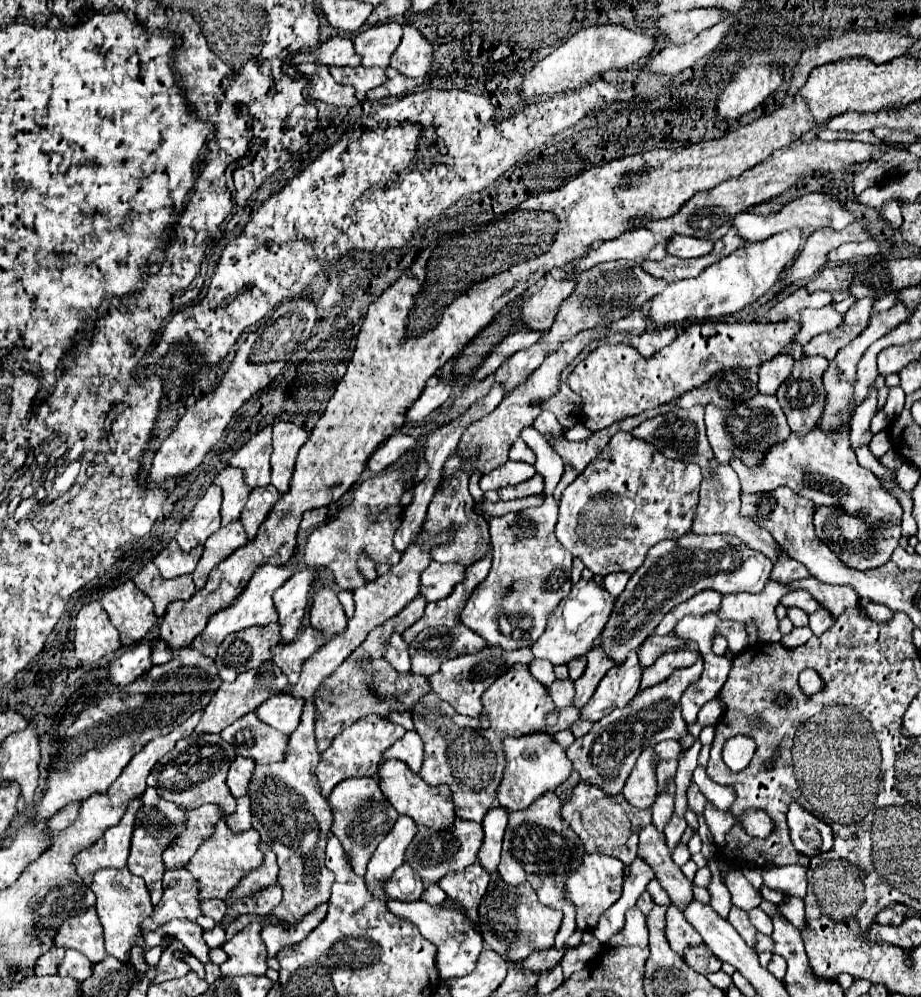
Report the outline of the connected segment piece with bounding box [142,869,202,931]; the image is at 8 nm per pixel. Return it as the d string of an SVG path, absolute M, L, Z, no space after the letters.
M166 871L162 877L164 883L164 897L154 907L154 915L150 921L142 923L142 929L156 931L160 925L168 923L170 919L190 919L194 921L200 911L200 883L192 877L190 871Z

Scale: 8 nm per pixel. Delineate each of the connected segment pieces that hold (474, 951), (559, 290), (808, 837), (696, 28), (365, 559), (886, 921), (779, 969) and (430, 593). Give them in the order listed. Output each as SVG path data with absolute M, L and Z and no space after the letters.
M388 899L388 909L400 917L406 917L410 919L418 929L420 933L430 939L436 947L438 947L438 971L440 971L440 977L442 979L454 979L454 977L464 977L468 973L474 971L476 967L476 961L478 961L478 955L480 951L484 949L484 941L482 941L482 935L476 931L476 927L472 925L472 921L456 911L442 911L442 909L436 909L432 905L428 905L426 901L418 901L418 903L402 903L402 901L394 901L394 899Z
M546 275L544 285L534 291L522 305L522 321L532 329L548 331L558 315L560 305L574 293L576 279L556 281L552 275Z
M790 805L788 827L790 827L790 837L802 855L814 857L830 851L832 829L824 821L804 811L800 805Z
M690 9L690 11L676 11L670 15L662 15L658 21L658 29L666 31L672 43L692 41L700 31L716 25L718 21L726 19L726 9Z
M362 553L359 558L357 565L362 571L361 573L369 581L374 581L377 578L377 573L375 571L375 563L368 557L366 553Z
M884 909L882 913L878 913L878 917L876 917L876 921L880 923L880 925L900 925L902 921L904 921L904 917L902 915L898 915L894 909Z
M774 955L772 961L768 963L768 971L778 977L778 981L784 981L784 973L786 973L786 961L782 961L782 957Z
M430 561L430 565L420 575L420 595L426 601L438 601L450 595L450 589L464 577L464 567L458 563L438 563Z

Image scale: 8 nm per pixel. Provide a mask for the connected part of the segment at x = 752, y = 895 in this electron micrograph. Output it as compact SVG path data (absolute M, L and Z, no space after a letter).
M730 869L724 877L724 883L732 895L732 905L748 911L752 907L758 907L760 893L746 881L740 869Z

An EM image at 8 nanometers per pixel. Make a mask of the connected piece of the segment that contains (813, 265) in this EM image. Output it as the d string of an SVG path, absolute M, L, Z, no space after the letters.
M856 221L842 231L834 231L828 227L816 229L806 239L802 253L790 267L786 275L786 285L792 285L800 279L812 279L826 265L826 257L832 247L840 247L842 243L850 243L850 241L866 241L866 239L870 239L870 231L866 231L862 221Z

